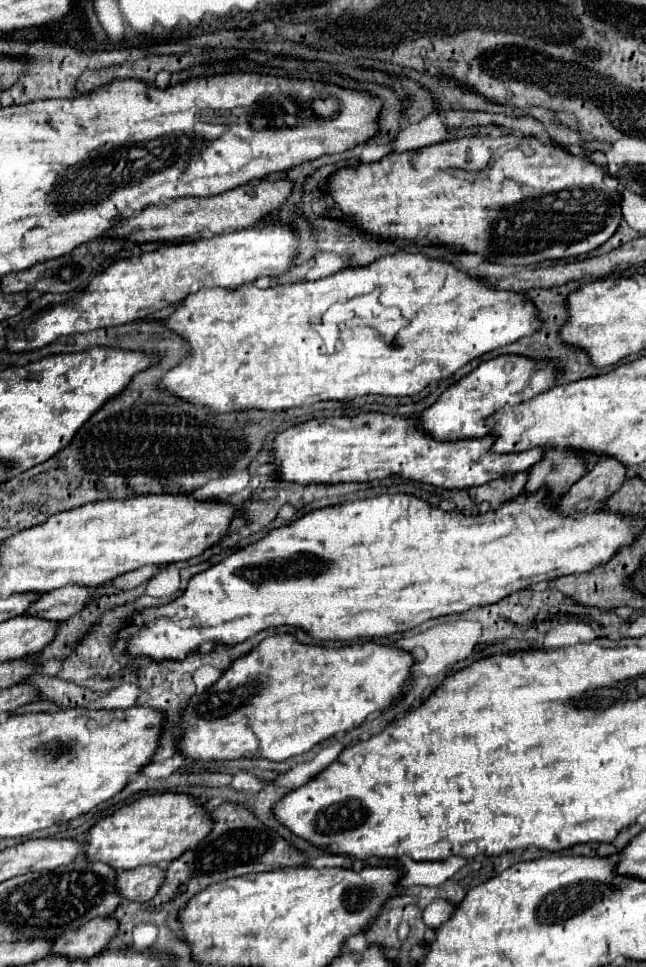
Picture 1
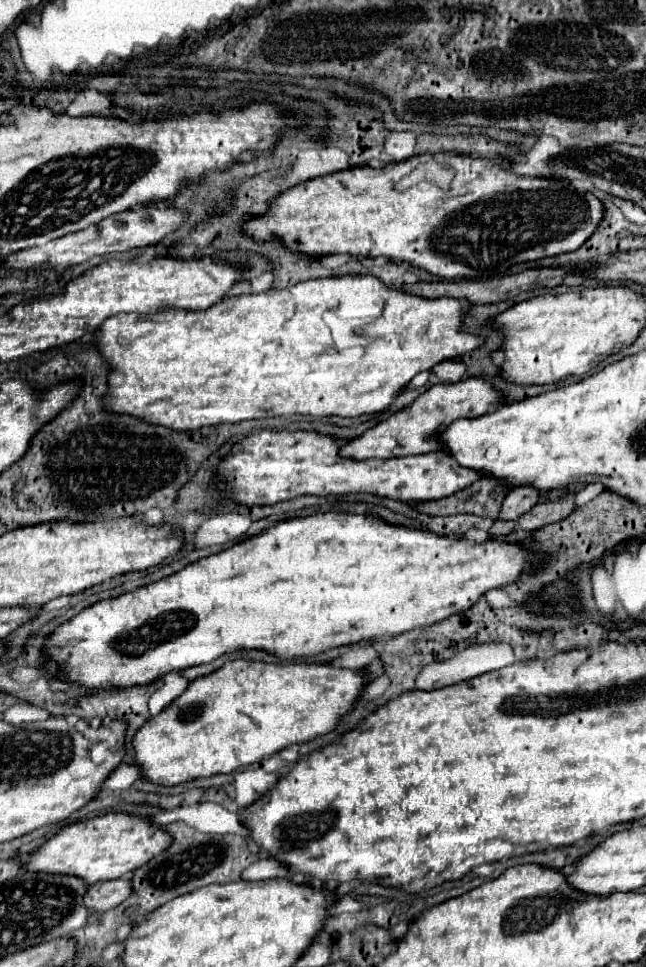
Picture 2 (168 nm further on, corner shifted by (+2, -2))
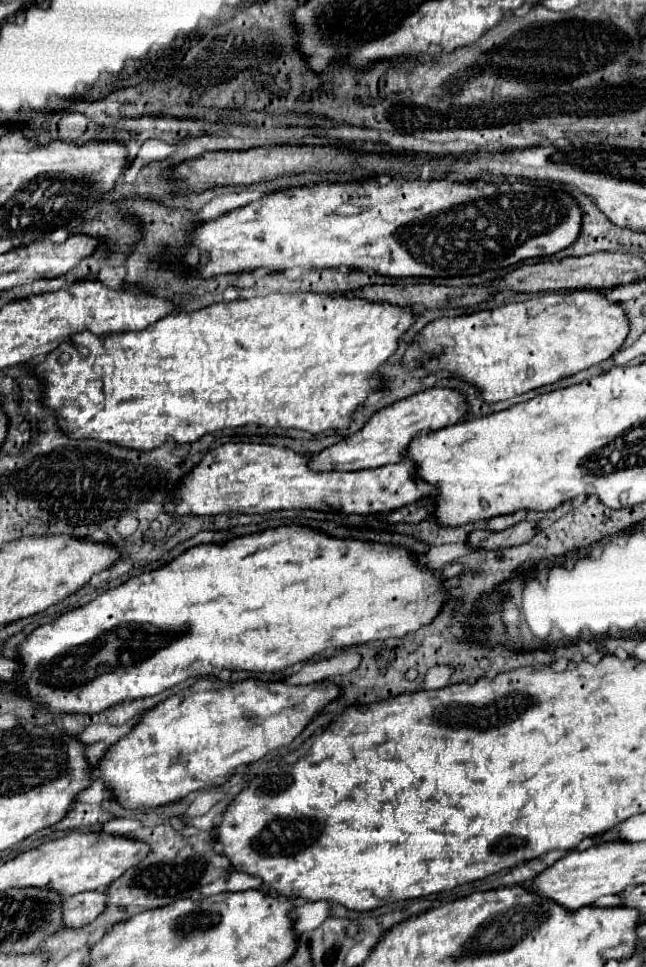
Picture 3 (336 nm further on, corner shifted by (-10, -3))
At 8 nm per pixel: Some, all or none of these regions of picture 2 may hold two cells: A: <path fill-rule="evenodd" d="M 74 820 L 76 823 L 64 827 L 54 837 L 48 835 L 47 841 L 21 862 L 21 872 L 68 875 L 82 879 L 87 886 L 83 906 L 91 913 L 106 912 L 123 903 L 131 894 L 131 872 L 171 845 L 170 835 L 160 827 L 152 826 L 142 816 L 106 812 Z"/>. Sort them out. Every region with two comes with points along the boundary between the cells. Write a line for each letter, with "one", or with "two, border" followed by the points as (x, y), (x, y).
A: two, border (128, 876), (99, 880), (87, 886)

